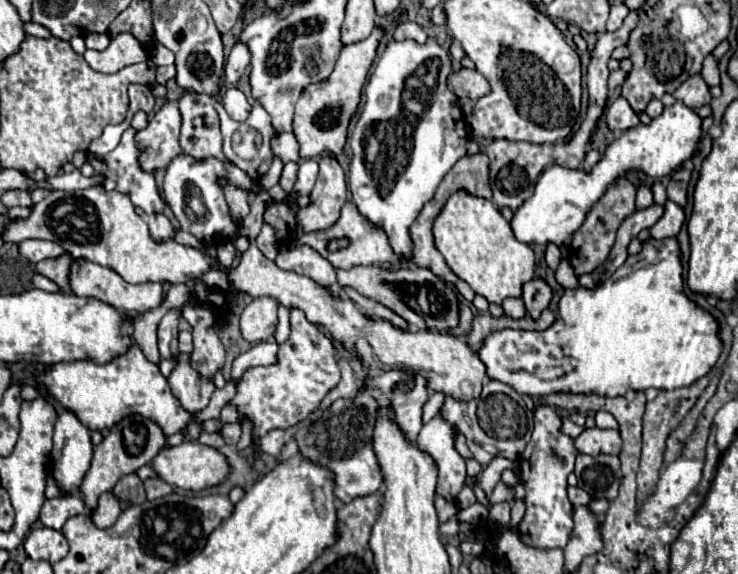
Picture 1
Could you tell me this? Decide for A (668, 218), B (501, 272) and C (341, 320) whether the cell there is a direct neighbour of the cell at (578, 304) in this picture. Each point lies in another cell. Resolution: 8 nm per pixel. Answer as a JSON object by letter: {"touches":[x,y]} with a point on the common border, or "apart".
{"A":{"touches":[663,238]},"B":"apart","C":{"touches":[483,363]}}

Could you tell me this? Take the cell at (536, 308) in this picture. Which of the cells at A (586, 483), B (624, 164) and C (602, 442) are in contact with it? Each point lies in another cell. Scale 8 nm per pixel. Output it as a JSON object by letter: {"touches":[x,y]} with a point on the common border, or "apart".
{"A":"apart","B":"apart","C":"apart"}

